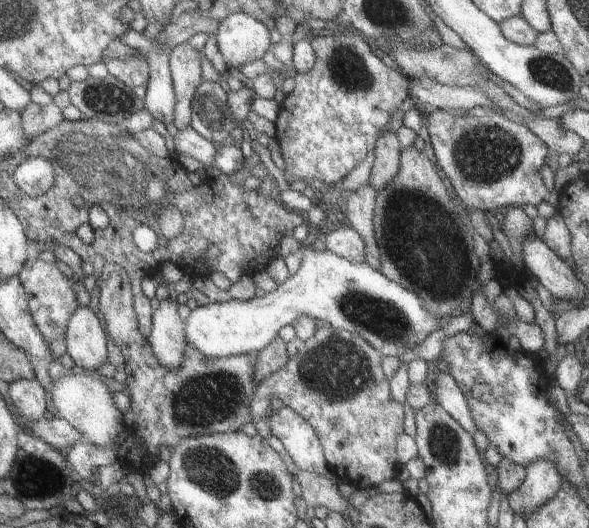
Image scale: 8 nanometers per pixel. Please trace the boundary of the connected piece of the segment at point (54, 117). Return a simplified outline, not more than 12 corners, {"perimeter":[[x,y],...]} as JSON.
{"perimeter":[[29,102],[19,117],[25,138],[53,128],[62,119],[52,102]]}

